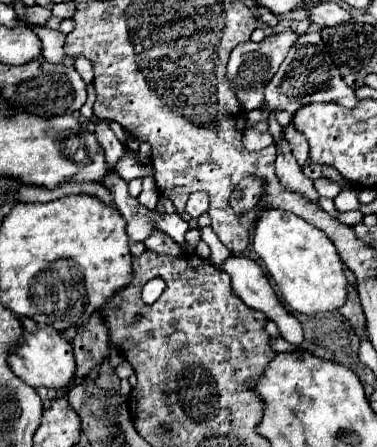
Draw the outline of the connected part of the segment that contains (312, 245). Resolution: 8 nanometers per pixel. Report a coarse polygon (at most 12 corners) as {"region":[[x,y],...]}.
{"region":[[266,208],[254,252],[292,310],[338,310],[344,262],[322,230]]}

